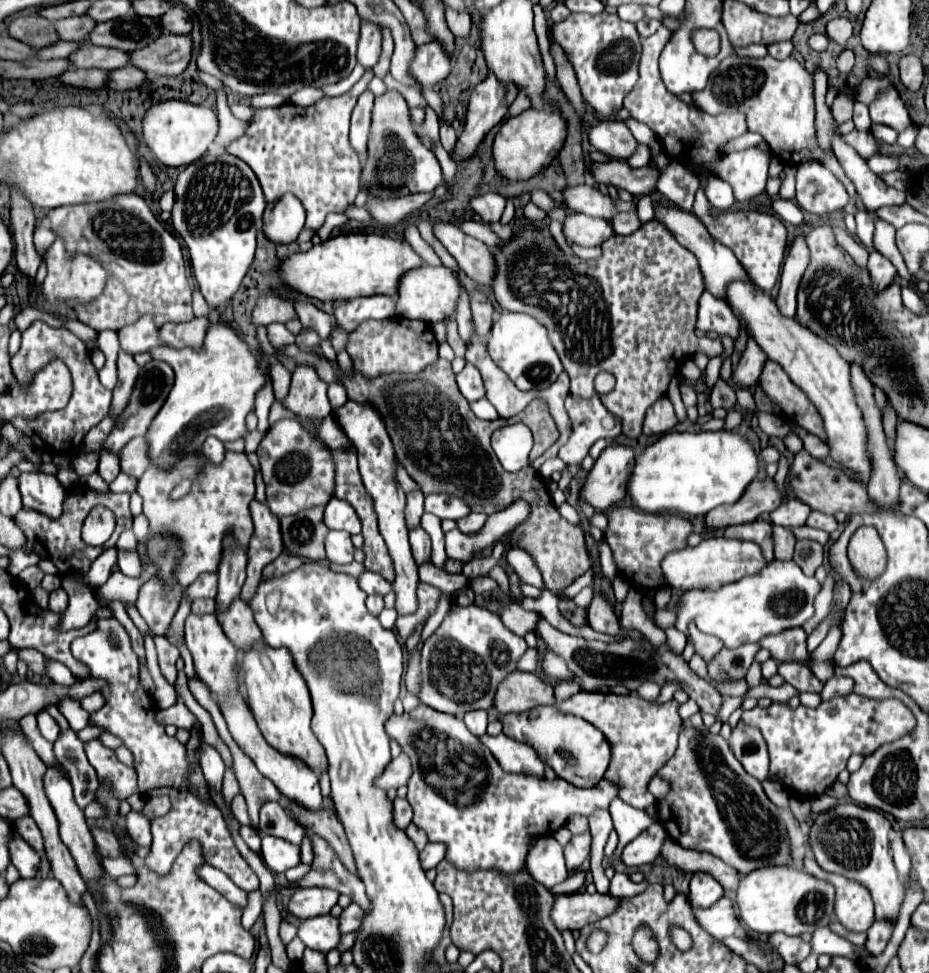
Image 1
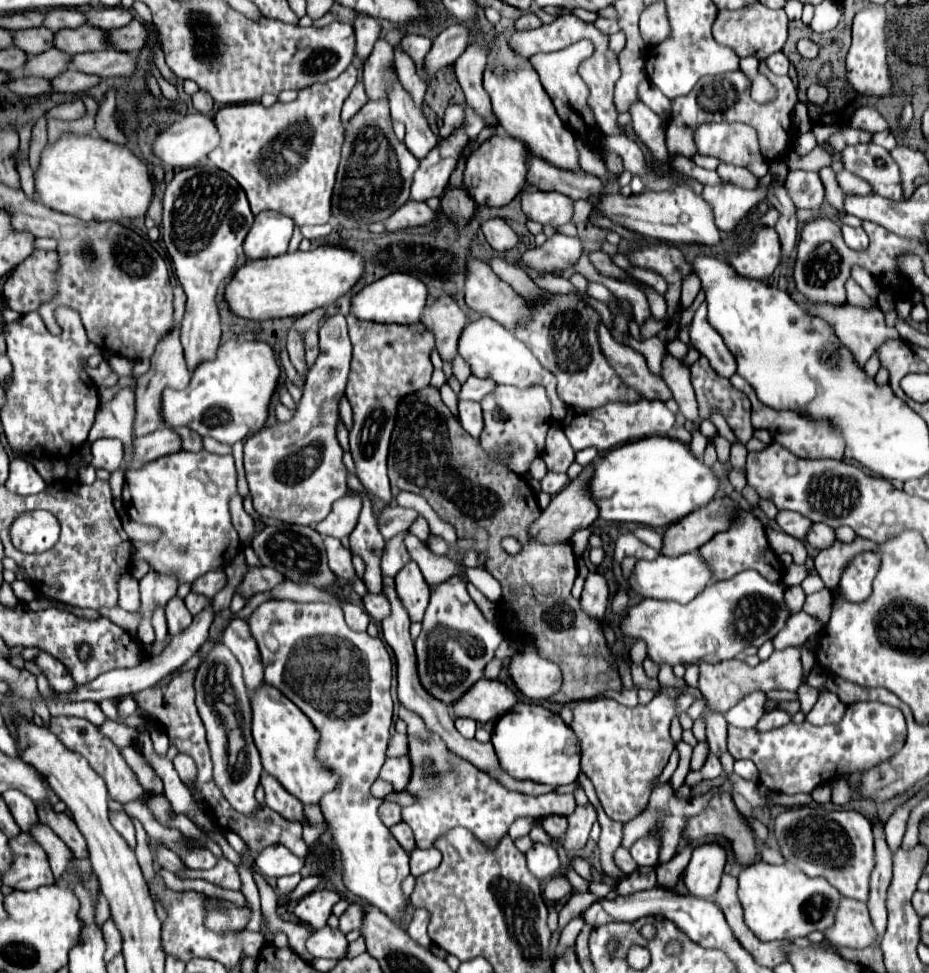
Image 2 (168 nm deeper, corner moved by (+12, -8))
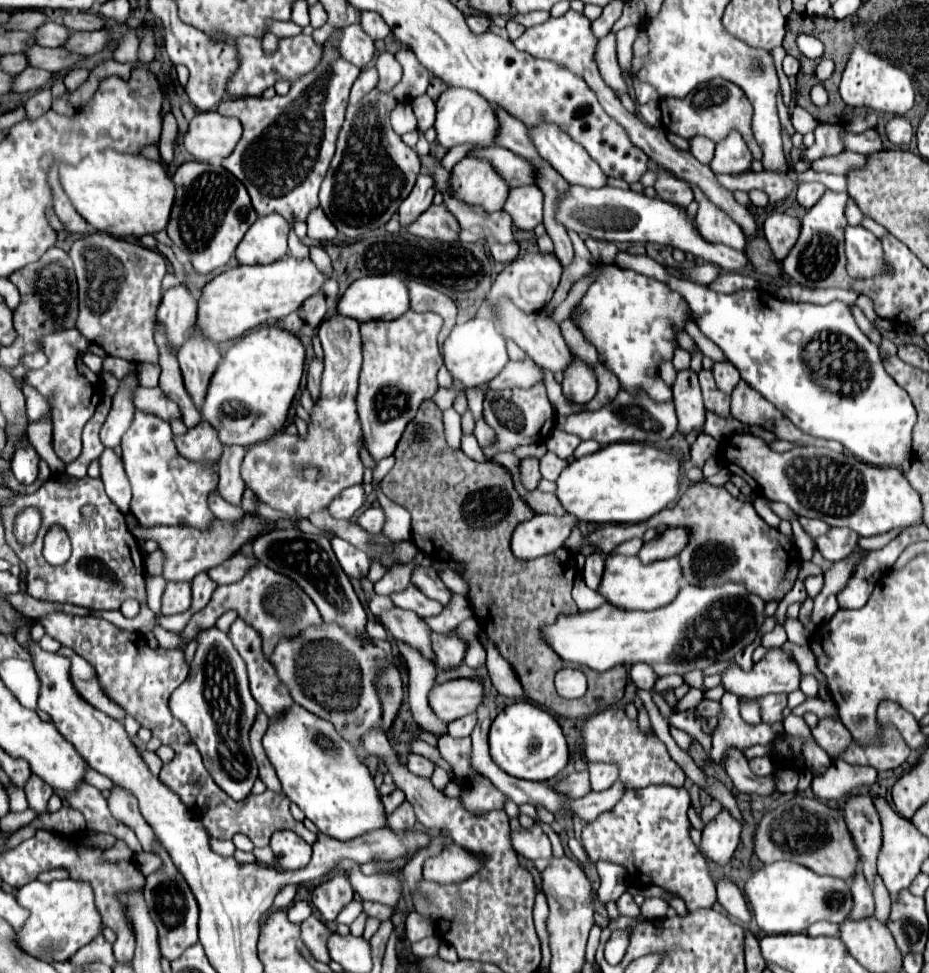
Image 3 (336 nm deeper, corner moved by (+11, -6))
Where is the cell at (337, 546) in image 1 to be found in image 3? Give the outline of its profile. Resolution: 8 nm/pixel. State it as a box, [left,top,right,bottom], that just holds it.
[332,537,372,579]

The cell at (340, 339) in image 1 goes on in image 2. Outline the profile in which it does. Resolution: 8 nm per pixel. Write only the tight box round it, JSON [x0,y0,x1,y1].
[245,313,351,527]

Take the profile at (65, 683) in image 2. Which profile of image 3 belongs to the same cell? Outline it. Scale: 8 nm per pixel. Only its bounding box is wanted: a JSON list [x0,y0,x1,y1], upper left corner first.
[60,647,126,723]

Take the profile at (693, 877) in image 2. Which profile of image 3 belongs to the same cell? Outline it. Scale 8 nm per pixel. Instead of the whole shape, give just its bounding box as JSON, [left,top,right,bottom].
[702,807,742,865]

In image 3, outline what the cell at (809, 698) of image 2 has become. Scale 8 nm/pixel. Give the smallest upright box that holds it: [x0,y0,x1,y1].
[792,697,838,719]

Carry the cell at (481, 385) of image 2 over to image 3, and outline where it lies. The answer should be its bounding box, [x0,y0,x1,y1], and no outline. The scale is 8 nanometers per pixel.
[490,357,544,389]

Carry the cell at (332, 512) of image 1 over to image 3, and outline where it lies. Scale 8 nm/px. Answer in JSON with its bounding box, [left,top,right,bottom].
[328,485,364,519]

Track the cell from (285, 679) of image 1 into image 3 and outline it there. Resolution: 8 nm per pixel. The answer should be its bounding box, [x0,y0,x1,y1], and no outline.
[264,705,388,841]

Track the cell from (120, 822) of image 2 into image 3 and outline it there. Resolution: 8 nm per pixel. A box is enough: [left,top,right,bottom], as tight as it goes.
[66,783,142,853]

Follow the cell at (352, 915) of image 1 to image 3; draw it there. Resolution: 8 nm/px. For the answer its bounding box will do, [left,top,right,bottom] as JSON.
[364,901,394,921]

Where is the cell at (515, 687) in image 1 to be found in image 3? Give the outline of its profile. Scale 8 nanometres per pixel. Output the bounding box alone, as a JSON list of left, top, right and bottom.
[428,679,484,723]

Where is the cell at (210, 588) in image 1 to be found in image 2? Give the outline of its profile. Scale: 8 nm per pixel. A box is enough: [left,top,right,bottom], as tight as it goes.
[191,571,225,599]

